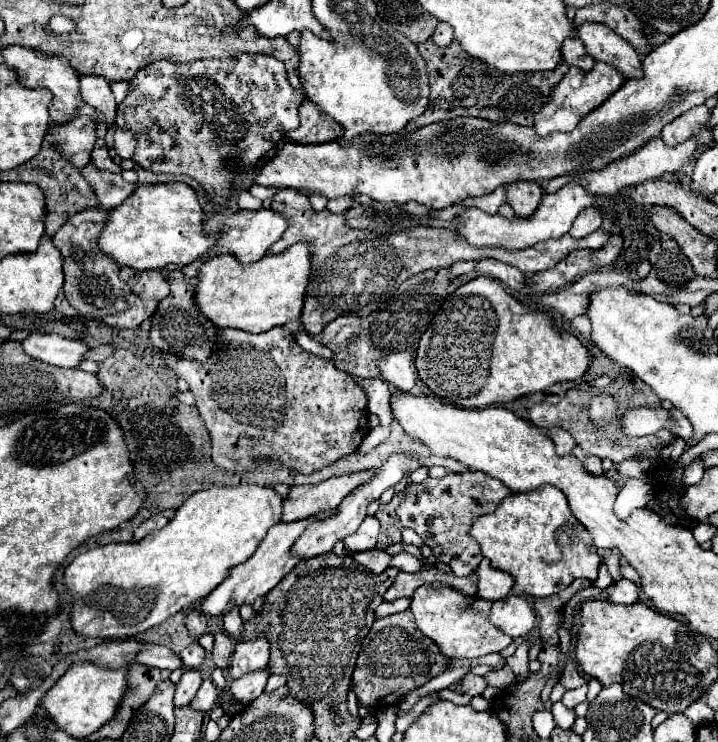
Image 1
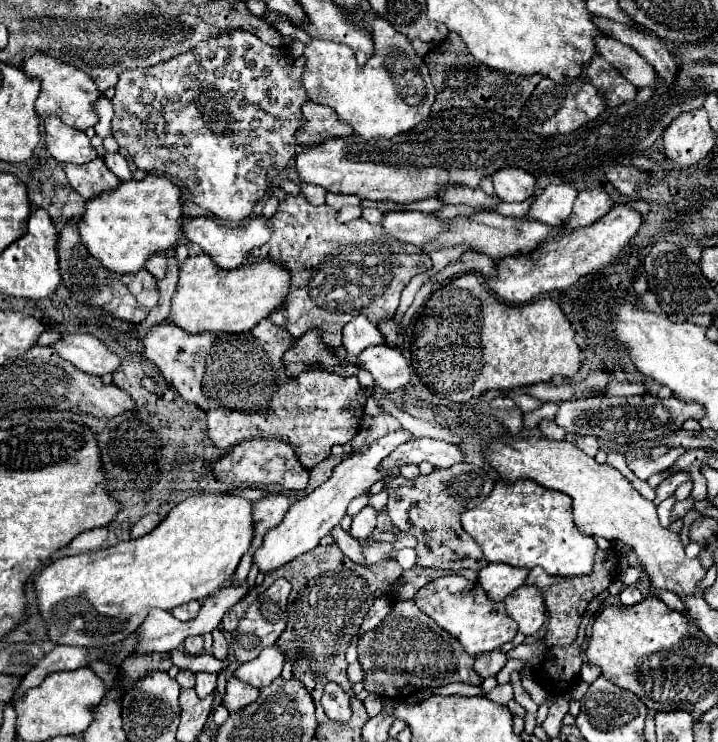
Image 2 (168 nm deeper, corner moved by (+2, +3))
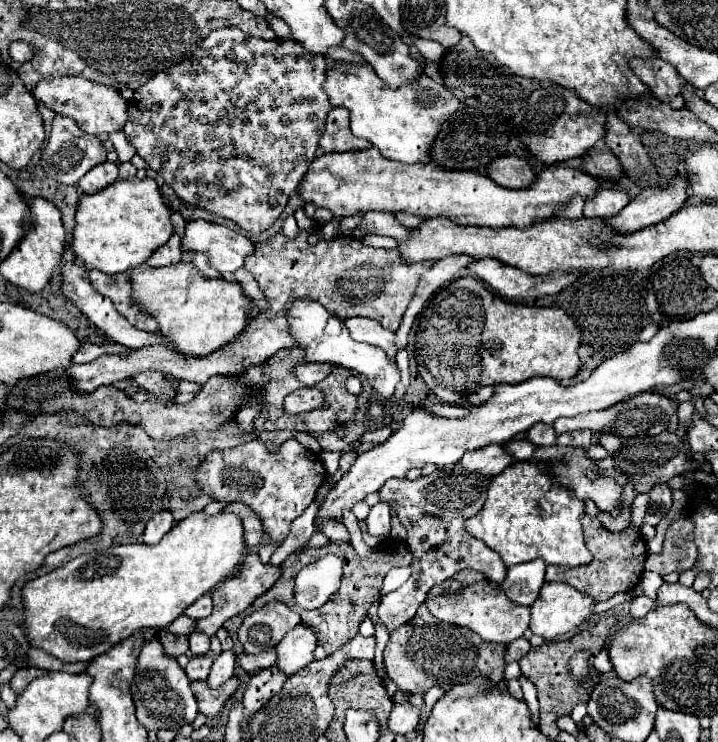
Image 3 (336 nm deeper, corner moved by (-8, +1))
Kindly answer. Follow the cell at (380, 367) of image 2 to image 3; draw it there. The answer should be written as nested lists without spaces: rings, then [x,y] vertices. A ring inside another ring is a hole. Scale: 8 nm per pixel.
[[[310,298],[292,302],[286,318],[288,318],[288,332],[296,340],[296,346],[304,350],[306,362],[330,362],[330,364],[338,364],[344,368],[352,368],[358,374],[364,374],[368,378],[368,382],[372,384],[372,388],[386,402],[392,404],[392,394],[394,394],[396,384],[400,382],[400,372],[398,372],[396,362],[388,360],[388,356],[382,348],[352,340],[346,326],[342,324],[342,320],[336,318],[334,314],[330,314],[322,304],[318,304],[316,300],[310,300]]]

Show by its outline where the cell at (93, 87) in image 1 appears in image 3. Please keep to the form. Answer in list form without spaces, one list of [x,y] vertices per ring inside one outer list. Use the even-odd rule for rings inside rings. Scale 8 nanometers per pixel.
[[[122,132],[110,134],[110,140],[112,140],[112,144],[114,144],[116,152],[118,152],[120,162],[126,162],[126,160],[130,160],[130,158],[136,154],[136,148],[126,140],[126,136],[124,136]]]

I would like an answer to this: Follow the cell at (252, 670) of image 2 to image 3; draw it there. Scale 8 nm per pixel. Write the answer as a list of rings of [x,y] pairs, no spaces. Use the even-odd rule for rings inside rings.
[[[300,622],[276,646],[276,650],[278,650],[276,666],[280,666],[288,676],[298,672],[298,670],[302,670],[304,666],[314,662],[316,644],[318,644],[316,632]]]

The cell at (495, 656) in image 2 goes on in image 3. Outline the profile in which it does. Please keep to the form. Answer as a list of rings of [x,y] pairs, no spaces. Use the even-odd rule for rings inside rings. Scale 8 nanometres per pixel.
[[[518,638],[518,640],[510,642],[510,644],[508,644],[508,650],[506,650],[506,662],[522,660],[522,658],[528,654],[530,648],[532,648],[532,646],[530,646],[530,642],[528,642],[526,638]]]

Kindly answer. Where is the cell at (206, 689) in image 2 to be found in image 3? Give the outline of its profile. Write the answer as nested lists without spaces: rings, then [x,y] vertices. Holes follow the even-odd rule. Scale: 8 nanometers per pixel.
[[[228,650],[228,652],[222,652],[214,664],[212,664],[212,670],[210,670],[210,676],[208,676],[208,682],[210,686],[220,686],[222,682],[230,680],[234,676],[234,668],[236,668],[236,652],[234,650]]]

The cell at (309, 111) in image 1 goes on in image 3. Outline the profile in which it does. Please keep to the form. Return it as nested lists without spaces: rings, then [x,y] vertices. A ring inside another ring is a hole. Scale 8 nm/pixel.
[[[332,108],[326,120],[324,134],[320,138],[320,148],[324,152],[352,152],[352,150],[368,150],[370,142],[356,138],[350,132],[350,118],[346,108]]]

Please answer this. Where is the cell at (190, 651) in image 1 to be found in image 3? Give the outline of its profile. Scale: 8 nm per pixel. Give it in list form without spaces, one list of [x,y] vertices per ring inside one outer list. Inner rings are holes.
[[[192,632],[190,634],[190,652],[192,654],[206,654],[210,650],[210,638],[202,632]]]

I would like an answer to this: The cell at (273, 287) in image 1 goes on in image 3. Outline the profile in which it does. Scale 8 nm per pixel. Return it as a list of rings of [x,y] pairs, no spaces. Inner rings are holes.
[[[142,264],[126,272],[132,284],[132,302],[158,322],[158,332],[184,356],[204,356],[234,340],[250,322],[248,296],[236,282],[206,278],[194,264],[150,268]]]

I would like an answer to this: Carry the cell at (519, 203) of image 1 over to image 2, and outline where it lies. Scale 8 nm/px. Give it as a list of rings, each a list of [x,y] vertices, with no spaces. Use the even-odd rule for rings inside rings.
[[[502,168],[492,176],[496,196],[504,202],[524,202],[534,196],[536,178],[528,176],[528,172],[520,172],[520,168]]]

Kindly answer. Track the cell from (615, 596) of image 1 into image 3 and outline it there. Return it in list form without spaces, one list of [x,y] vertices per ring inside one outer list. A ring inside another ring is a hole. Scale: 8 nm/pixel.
[[[636,596],[630,602],[630,616],[632,618],[644,618],[654,608],[654,600],[648,596]]]

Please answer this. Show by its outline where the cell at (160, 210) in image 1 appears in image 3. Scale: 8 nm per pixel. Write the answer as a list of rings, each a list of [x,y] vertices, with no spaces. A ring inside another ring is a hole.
[[[118,178],[114,184],[94,194],[82,194],[76,208],[70,248],[86,270],[100,270],[104,274],[128,272],[144,264],[150,254],[172,236],[174,228],[170,216],[172,208],[162,202],[160,188],[152,178]]]

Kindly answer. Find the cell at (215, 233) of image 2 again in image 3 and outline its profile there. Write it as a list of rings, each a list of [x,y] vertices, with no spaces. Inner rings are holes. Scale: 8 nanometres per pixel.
[[[194,220],[186,224],[182,250],[206,254],[210,266],[214,266],[222,276],[228,276],[244,264],[244,258],[254,250],[254,244],[236,230],[206,220]]]

